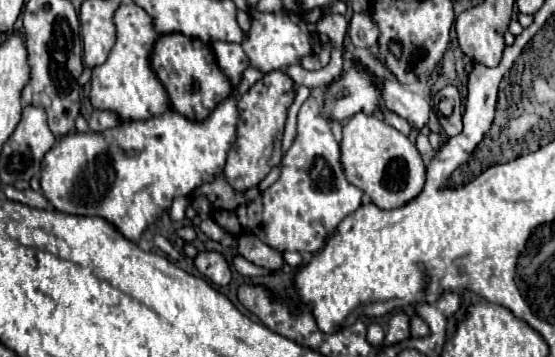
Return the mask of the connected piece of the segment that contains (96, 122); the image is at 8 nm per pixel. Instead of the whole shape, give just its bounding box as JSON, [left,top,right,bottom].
[88,111,120,131]

